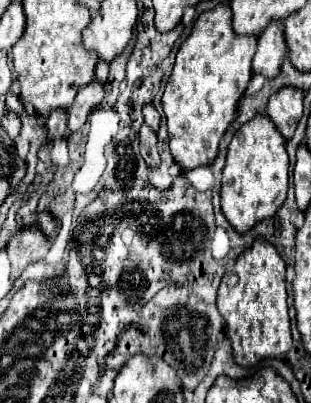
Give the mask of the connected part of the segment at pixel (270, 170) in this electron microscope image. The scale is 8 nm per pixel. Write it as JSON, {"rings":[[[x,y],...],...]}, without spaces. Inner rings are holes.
{"rings":[[[256,115],[236,131],[228,149],[226,167],[222,171],[220,197],[222,213],[238,233],[246,233],[256,223],[274,217],[286,201],[288,153],[284,143],[284,137],[280,131],[276,131],[274,123],[266,115]]]}

